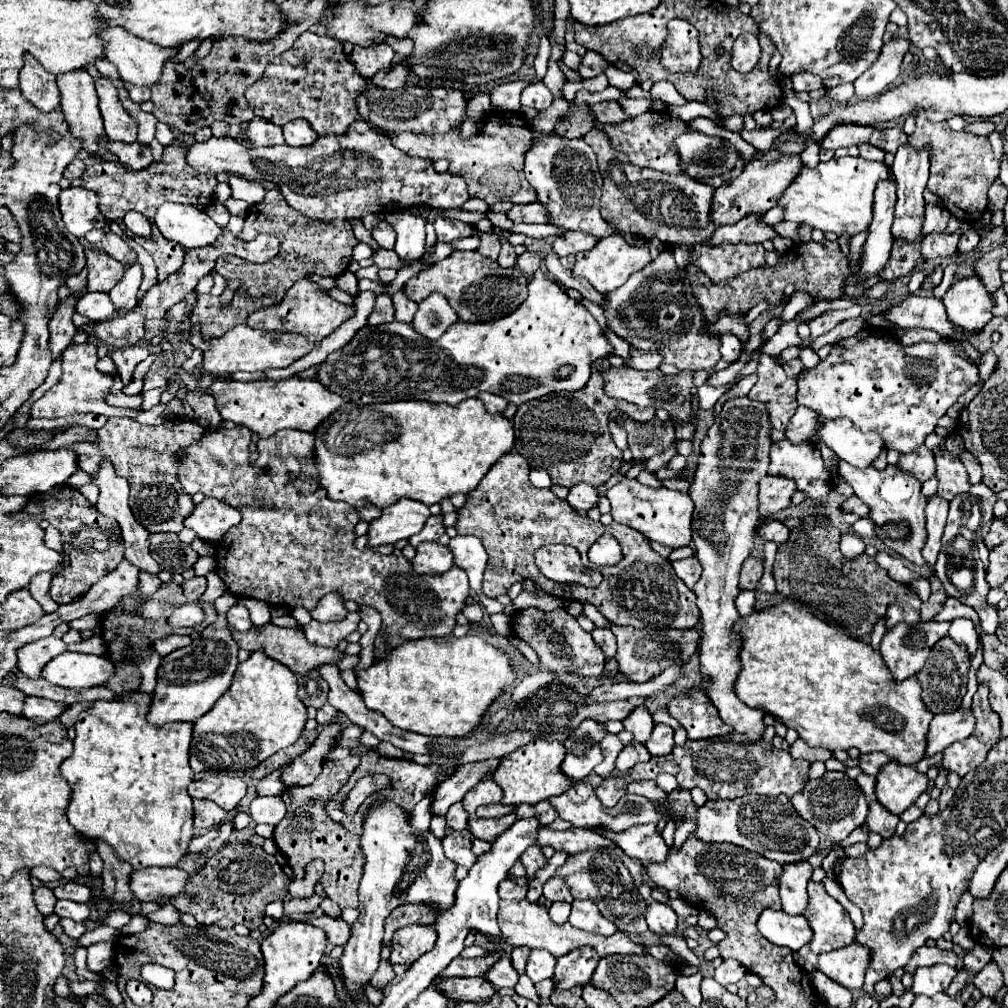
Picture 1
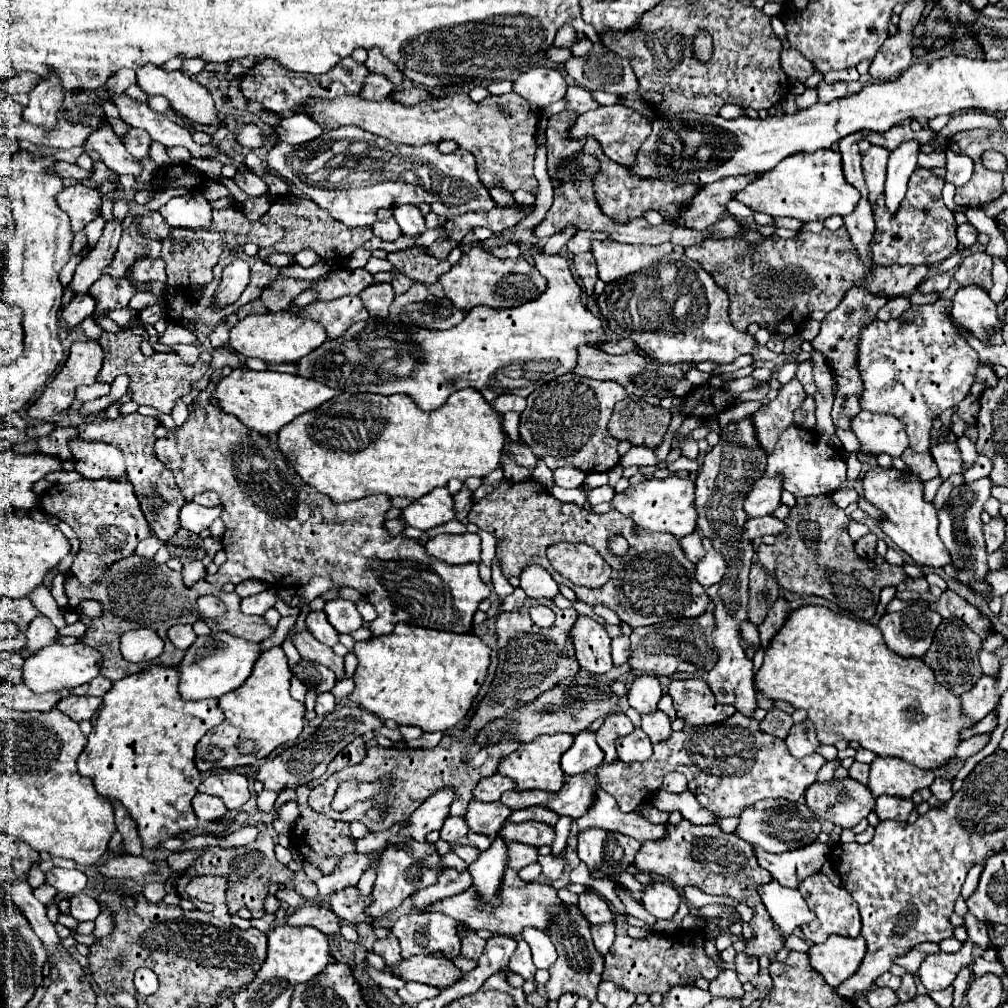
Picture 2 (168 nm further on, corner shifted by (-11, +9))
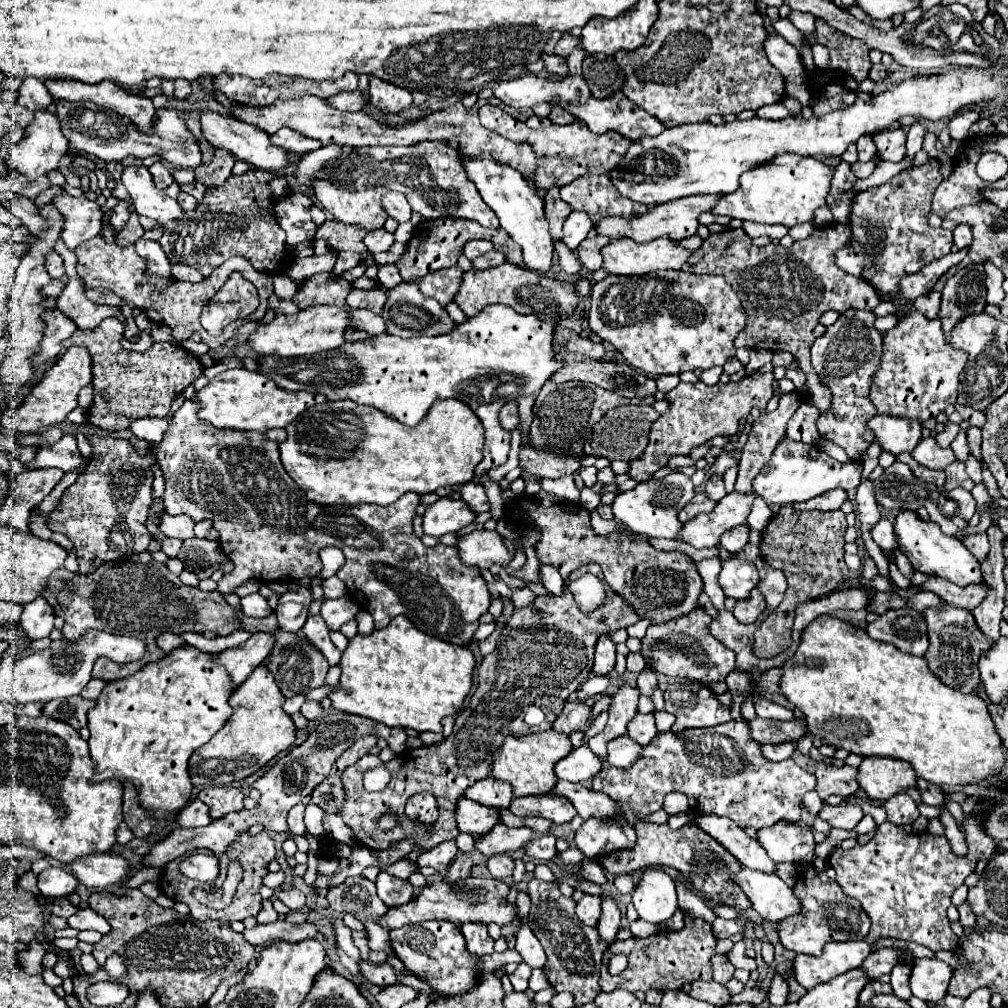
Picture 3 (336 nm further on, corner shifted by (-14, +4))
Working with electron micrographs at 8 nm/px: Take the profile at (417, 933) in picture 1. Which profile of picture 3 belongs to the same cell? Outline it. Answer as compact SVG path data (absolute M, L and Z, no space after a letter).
M425 921L417 925L407 925L389 933L391 947L395 955L401 959L407 971L427 983L433 991L443 997L463 995L475 987L479 981L477 961L479 957L471 955L465 947L465 939L461 931L447 921Z

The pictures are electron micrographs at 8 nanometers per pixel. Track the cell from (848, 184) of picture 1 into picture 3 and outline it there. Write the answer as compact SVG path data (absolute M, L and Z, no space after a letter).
M791 153L779 155L779 159L771 159L771 163L763 163L763 167L755 167L755 171L745 171L739 179L739 189L731 195L723 195L719 203L711 209L711 213L727 215L731 219L741 219L741 221L755 221L767 225L779 223L785 227L793 227L797 223L813 221L815 209L825 205L831 179L833 179L833 169L817 159L791 155Z

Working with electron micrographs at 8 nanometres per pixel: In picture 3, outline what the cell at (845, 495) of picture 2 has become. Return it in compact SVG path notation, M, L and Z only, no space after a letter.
M835 489L835 491L825 491L825 495L817 495L815 499L809 499L805 503L795 503L793 509L795 511L805 511L805 509L821 509L821 511L835 511L843 505L843 501L847 499L847 493L843 489Z

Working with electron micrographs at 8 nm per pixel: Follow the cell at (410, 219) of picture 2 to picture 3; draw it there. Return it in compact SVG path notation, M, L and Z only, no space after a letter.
M387 191L387 193L383 195L381 203L383 203L385 213L387 213L389 217L393 217L395 221L405 223L405 221L411 219L411 205L407 203L405 195L399 195L399 193L395 193L395 191Z

